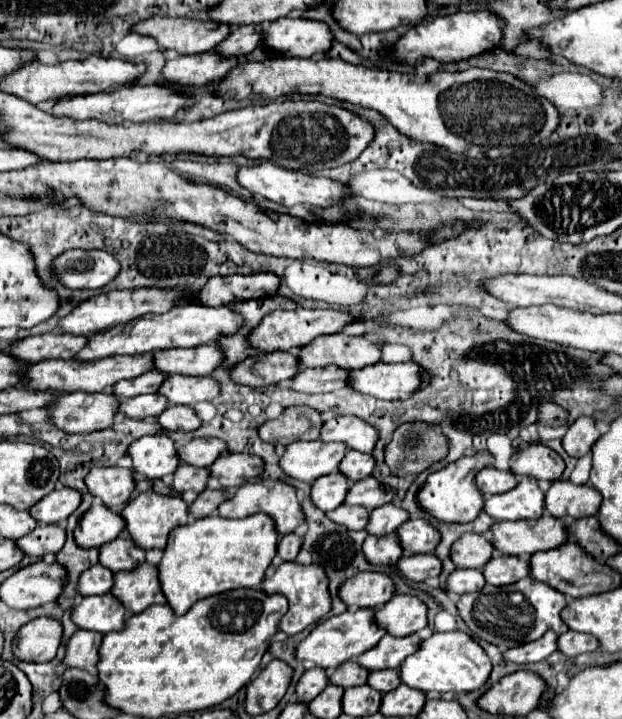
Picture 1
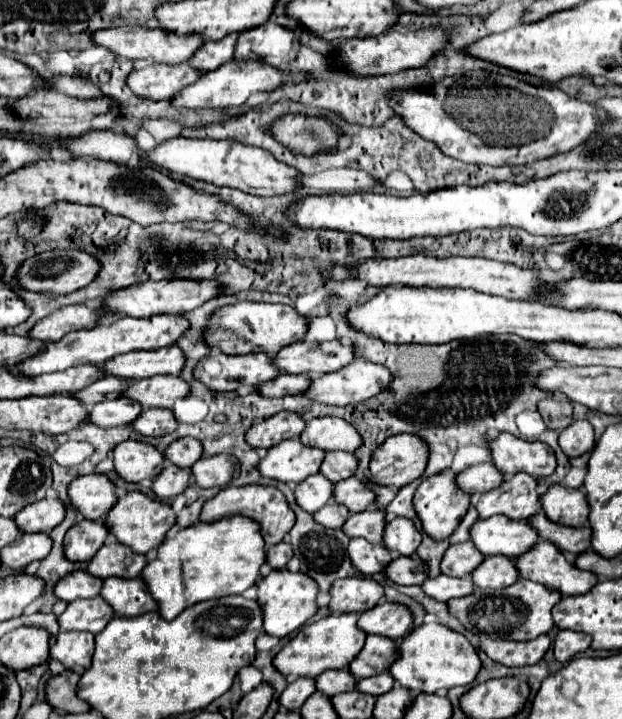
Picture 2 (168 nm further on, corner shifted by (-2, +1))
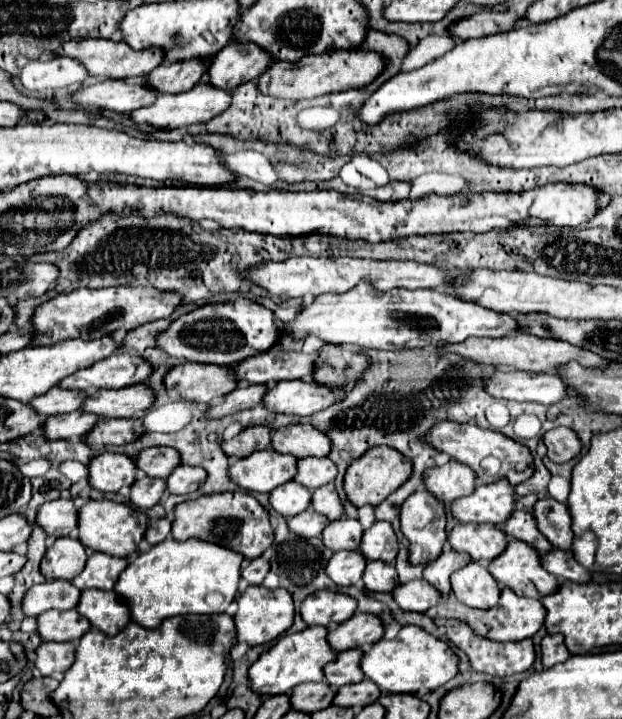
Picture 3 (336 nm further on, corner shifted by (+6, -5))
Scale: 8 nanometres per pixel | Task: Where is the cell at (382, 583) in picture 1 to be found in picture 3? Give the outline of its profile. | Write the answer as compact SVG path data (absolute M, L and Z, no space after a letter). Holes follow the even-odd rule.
M322 589L318 593L312 593L302 603L300 615L308 625L330 625L330 623L344 623L356 613L358 601L346 593L334 593L328 589Z

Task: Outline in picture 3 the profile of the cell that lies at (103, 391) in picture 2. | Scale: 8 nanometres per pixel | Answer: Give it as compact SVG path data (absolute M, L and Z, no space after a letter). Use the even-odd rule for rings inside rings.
M52 387L38 399L34 399L34 409L42 413L44 417L58 415L58 413L70 413L82 407L82 401L86 401L88 391L78 391L78 389L60 389Z

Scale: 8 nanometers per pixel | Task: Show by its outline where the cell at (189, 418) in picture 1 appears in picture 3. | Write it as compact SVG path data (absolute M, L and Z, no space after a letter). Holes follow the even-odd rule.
M106 419L86 435L86 443L94 447L126 445L140 439L146 433L142 419Z

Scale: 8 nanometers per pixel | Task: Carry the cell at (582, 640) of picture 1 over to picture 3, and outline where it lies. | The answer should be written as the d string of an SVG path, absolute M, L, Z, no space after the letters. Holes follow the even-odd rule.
M560 633L546 635L542 639L542 665L544 665L544 669L564 663L568 657L570 657L570 651L566 649L564 637Z

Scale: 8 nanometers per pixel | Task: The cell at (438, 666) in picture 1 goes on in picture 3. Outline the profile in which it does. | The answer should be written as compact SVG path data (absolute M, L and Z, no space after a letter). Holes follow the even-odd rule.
M406 625L398 631L394 639L382 639L378 645L372 645L364 657L362 657L362 671L364 675L374 681L380 691L390 693L416 693L418 689L438 689L450 679L458 675L458 655L452 651L452 647L428 631Z

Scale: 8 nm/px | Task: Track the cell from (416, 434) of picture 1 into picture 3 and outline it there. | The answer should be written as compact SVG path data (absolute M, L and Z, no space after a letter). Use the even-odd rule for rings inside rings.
M386 445L374 447L374 449L368 449L362 457L358 457L358 461L354 461L354 465L350 465L350 469L344 475L344 491L346 491L348 499L358 507L378 505L392 491L402 487L410 479L410 473L412 473L412 463L402 453L398 453L396 449L390 449Z

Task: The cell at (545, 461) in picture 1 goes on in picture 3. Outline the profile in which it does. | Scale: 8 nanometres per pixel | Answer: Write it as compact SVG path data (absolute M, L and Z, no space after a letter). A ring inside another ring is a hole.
M442 421L432 429L432 433L428 435L428 441L436 449L448 453L452 459L472 467L478 477L478 485L494 483L500 477L506 477L512 485L518 485L518 483L524 483L526 479L530 479L534 473L534 457L532 457L530 449L514 439L508 439L506 435L502 435L498 431L482 429L476 425L460 425L460 423Z

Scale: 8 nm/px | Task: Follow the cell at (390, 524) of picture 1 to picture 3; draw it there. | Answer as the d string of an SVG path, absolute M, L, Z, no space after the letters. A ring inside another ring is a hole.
M342 517L338 521L332 521L324 529L322 543L326 547L330 547L332 551L340 551L340 549L356 551L356 549L360 549L362 535L364 535L364 529L362 529L362 525L356 519Z

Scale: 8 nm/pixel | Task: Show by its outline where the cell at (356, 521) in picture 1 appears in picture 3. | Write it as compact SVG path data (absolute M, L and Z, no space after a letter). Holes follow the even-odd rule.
M312 507L306 509L306 513L300 513L298 517L290 517L290 519L288 519L290 529L292 529L294 533L302 535L302 537L320 537L322 531L324 531L324 527L326 527L328 523L330 523L330 521L328 521L324 515L316 513Z

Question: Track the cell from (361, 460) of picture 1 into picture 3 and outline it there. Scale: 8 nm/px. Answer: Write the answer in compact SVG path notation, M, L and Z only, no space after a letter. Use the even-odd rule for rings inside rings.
M304 457L298 459L298 477L296 481L306 485L308 489L318 489L330 481L334 481L338 469L328 457Z

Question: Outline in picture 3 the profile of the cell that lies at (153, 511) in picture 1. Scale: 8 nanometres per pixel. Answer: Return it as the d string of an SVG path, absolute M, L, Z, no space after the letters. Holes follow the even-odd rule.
M90 501L80 507L80 541L84 547L94 551L102 551L116 557L128 557L138 549L138 543L144 539L148 529L148 517L144 515L144 527L138 523L136 511L128 505L114 503L114 501Z

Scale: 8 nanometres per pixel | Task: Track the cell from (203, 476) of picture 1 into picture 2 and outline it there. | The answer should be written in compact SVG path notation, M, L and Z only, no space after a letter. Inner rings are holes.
M164 463L164 469L160 471L160 475L152 481L152 491L158 499L170 499L180 495L190 483L190 471L186 469L178 469L172 463Z

